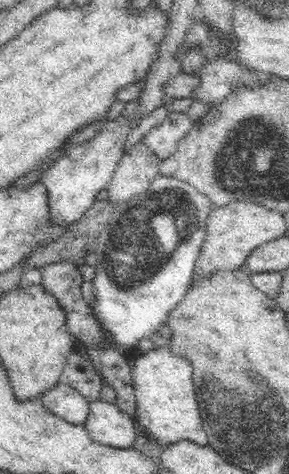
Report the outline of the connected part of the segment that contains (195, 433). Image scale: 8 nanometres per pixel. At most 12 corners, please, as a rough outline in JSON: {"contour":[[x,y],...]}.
{"contour":[[164,345],[135,357],[139,424],[163,447],[208,445],[191,363]]}

